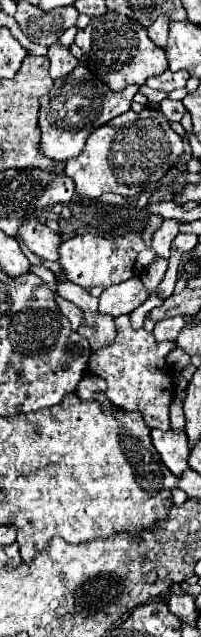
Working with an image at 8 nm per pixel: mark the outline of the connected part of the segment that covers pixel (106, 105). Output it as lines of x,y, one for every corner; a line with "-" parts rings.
83,65
75,67
73,73
69,73
63,79
57,79
55,87
41,99
39,109
41,153
57,161
77,157
79,153
83,153
85,141
93,129
105,125
113,117
131,109
131,99
137,93
137,89
139,85
129,85
125,91
115,93
103,81
93,77
87,67

